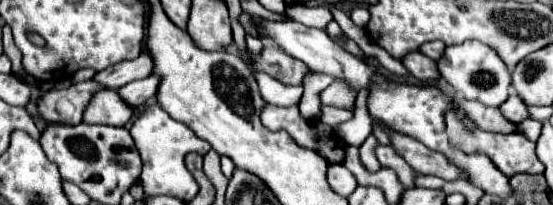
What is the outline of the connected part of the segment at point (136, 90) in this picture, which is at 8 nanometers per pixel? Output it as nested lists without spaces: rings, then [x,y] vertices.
[[[150,75],[146,79],[132,81],[132,83],[128,83],[126,87],[122,87],[118,91],[122,93],[122,99],[126,99],[126,103],[130,103],[134,107],[140,107],[158,93],[158,85],[160,85],[160,77]]]

